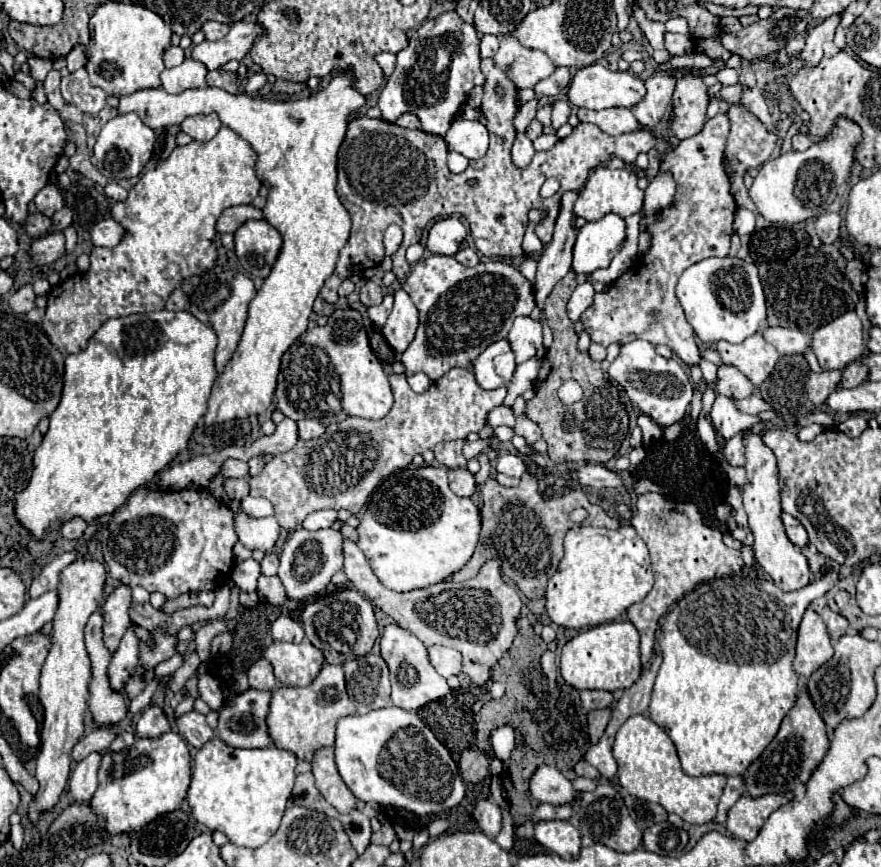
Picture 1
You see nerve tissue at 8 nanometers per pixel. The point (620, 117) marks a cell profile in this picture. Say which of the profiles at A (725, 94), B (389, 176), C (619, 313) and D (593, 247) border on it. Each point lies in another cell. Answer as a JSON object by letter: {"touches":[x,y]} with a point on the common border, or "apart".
{"A":"apart","B":{"touches":[609,133]},"C":"apart","D":"apart"}

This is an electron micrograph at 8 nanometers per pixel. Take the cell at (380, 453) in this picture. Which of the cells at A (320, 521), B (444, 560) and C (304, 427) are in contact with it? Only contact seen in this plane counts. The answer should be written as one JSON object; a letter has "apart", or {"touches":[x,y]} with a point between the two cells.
{"A":{"touches":[317,510]},"B":{"touches":[379,484]},"C":{"touches":[314,437]}}

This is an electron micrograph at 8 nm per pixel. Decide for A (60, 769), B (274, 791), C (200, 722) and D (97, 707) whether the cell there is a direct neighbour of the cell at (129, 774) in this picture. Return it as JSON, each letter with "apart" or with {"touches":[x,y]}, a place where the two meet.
{"A":"apart","B":{"touches":[190,778]},"C":{"touches":[182,737]},"D":"apart"}

